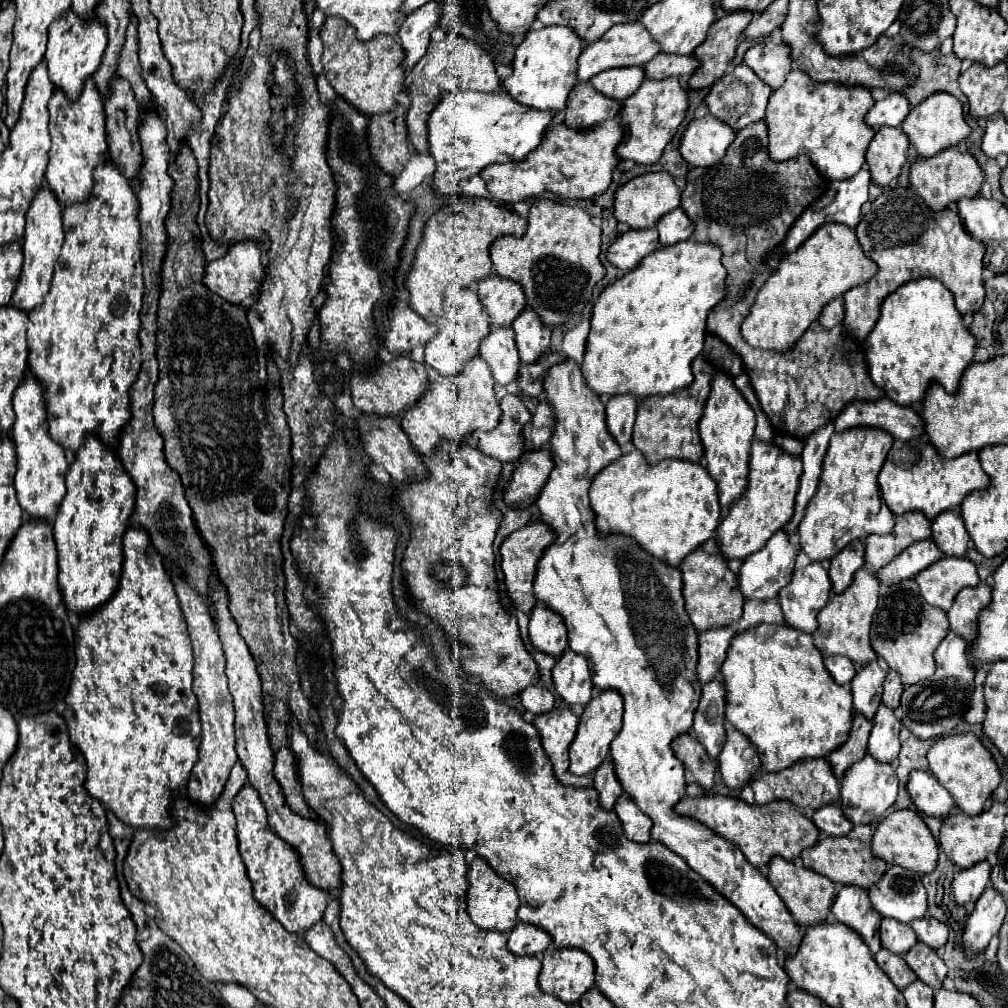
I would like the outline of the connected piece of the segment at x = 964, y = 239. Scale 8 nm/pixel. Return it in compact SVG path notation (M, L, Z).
M910 187L884 189L882 195L872 203L872 209L862 215L856 237L864 249L864 253L878 265L876 275L850 289L844 295L846 317L842 327L856 341L864 341L864 337L874 327L880 305L886 295L896 291L900 285L934 277L940 279L954 295L956 309L966 313L976 313L984 303L984 281L982 281L982 257L984 245L970 237L970 233L960 223L960 217L952 209L932 211L918 195L912 193Z

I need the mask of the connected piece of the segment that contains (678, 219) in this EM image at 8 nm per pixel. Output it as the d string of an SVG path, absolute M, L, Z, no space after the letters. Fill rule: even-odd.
M678 207L670 213L666 213L658 225L656 225L658 233L660 233L660 243L664 247L670 247L670 245L676 245L680 241L686 241L692 237L692 231L694 231L694 225L692 221L686 217L686 213Z

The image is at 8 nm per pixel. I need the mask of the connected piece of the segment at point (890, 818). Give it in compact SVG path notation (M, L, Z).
M900 809L886 815L872 835L872 851L876 857L882 857L888 865L900 865L920 875L934 871L934 865L938 861L938 843L926 827L922 815L914 809Z

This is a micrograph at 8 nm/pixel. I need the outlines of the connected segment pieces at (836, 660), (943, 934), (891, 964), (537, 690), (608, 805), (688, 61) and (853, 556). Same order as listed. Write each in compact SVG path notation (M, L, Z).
M838 655L836 657L826 657L824 665L826 665L826 669L830 671L830 675L834 677L834 681L838 685L848 685L856 675L854 663L846 657L838 657Z
M922 917L922 919L914 919L910 925L912 925L912 929L916 931L918 941L926 943L926 945L932 947L932 949L942 947L942 945L948 941L948 929L946 929L946 925L944 925L942 921L938 921L938 919Z
M880 949L876 955L874 955L876 963L880 969L886 971L886 975L892 979L892 983L904 991L912 981L916 981L916 973L906 965L906 961L900 957L900 955L894 955L886 949Z
M538 685L526 687L520 693L520 699L522 699L522 707L532 715L542 715L542 713L546 713L546 711L550 711L554 707L552 693L548 689L544 689L544 687L538 687Z
M606 759L596 771L594 771L594 789L600 795L600 805L604 809L612 809L616 799L622 795L622 787L614 775L614 765L610 759Z
M658 53L652 61L644 65L644 73L648 79L666 79L666 77L690 77L698 69L698 61L694 55L666 55Z
M852 541L830 561L828 575L832 581L832 593L842 593L848 589L854 573L864 567L864 553L864 545L860 541Z

